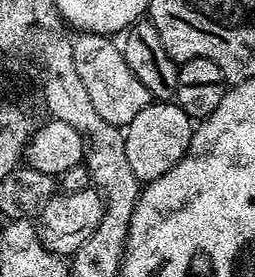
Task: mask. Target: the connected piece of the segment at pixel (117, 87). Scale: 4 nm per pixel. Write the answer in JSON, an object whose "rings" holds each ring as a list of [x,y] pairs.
{"rings":[[[82,34],[77,38],[79,40],[73,41],[72,44],[76,74],[80,74],[80,82],[84,82],[84,90],[88,90],[88,94],[92,97],[92,106],[96,106],[96,114],[100,114],[104,122],[112,122],[116,127],[125,129],[126,125],[132,122],[132,118],[136,118],[139,110],[152,102],[150,91],[146,89],[146,80],[141,75],[138,77],[130,69],[125,54],[113,44],[115,42],[113,39],[93,34]]]}

